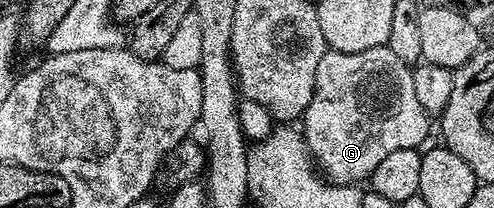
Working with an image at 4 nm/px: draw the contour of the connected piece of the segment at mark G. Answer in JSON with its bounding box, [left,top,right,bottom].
[301,46,429,185]

